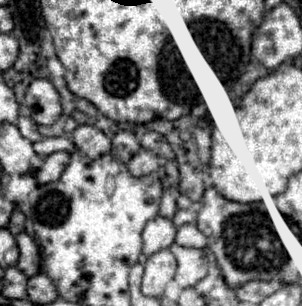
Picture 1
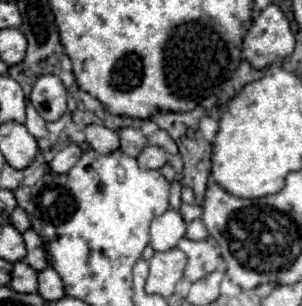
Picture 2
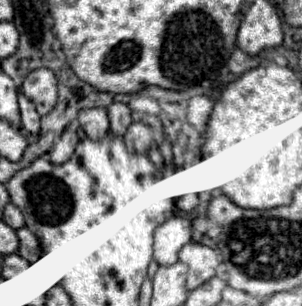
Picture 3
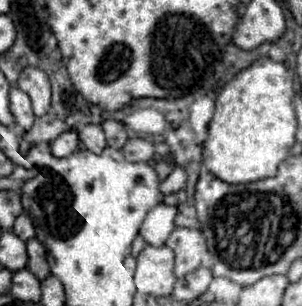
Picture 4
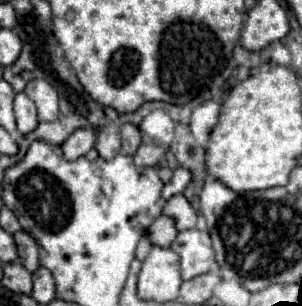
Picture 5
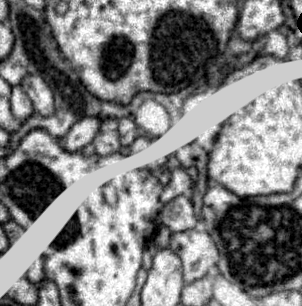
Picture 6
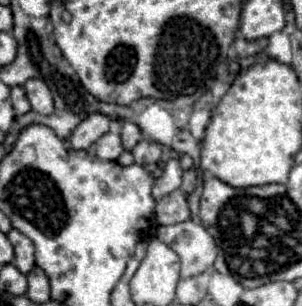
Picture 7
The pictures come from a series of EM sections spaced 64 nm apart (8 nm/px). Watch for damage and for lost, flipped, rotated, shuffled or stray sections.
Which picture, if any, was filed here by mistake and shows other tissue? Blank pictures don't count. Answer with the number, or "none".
none

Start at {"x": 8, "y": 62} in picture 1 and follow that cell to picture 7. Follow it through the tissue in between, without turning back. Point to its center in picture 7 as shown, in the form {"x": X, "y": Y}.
{"x": 1, "y": 47}

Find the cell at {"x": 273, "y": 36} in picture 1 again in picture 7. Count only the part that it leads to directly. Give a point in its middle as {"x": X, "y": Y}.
{"x": 263, "y": 16}

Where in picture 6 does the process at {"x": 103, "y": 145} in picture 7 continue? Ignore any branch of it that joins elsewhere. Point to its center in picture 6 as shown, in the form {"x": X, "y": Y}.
{"x": 106, "y": 142}

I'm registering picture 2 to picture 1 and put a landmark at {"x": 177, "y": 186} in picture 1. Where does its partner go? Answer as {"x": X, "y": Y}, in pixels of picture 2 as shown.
{"x": 183, "y": 183}

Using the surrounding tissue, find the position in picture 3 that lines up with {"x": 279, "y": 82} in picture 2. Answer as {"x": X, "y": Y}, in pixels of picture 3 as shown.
{"x": 275, "y": 76}

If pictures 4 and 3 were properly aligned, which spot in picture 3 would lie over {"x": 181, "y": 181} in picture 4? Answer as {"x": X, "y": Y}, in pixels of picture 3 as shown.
{"x": 192, "y": 198}

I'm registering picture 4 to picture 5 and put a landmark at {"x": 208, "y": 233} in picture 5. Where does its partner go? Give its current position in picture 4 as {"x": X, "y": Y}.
{"x": 199, "y": 227}

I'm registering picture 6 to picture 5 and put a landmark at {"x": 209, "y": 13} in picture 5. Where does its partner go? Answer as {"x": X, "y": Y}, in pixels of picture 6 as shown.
{"x": 205, "y": 6}

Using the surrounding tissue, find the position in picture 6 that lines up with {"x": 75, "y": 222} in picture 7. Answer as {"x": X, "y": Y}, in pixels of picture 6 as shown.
{"x": 83, "y": 234}

